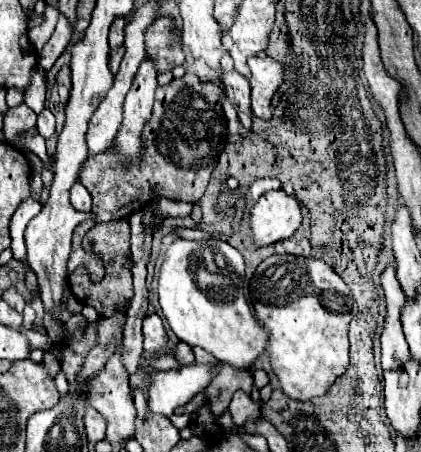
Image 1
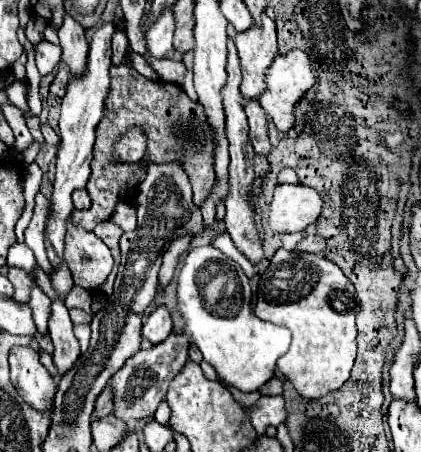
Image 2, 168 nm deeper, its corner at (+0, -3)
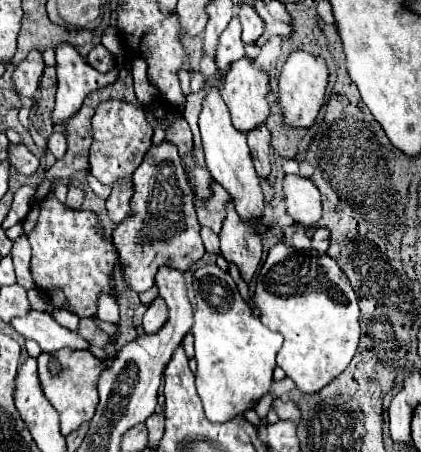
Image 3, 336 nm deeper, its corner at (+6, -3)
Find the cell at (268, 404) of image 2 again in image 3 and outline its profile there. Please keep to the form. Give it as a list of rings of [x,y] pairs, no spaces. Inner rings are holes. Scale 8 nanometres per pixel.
[[[276,399],[272,403],[272,409],[278,413],[278,417],[282,421],[292,421],[292,423],[298,423],[300,419],[300,411],[298,411],[298,405],[290,399]]]

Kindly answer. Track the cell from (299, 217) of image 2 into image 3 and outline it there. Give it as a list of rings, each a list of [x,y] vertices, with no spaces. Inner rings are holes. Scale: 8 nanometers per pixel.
[[[286,175],[282,183],[286,213],[294,219],[294,223],[312,227],[318,223],[322,215],[322,199],[320,191],[310,179],[298,175]]]

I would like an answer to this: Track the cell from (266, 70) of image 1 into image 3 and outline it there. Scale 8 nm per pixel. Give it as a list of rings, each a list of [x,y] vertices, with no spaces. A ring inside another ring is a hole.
[[[304,51],[288,55],[278,77],[278,105],[282,109],[282,121],[290,127],[310,127],[324,103],[328,85],[328,67],[322,57],[312,57]]]

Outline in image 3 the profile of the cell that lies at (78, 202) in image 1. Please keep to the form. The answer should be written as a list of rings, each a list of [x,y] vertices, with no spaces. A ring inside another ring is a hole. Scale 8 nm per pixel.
[[[70,185],[70,189],[68,189],[68,199],[66,199],[66,205],[68,205],[70,209],[80,209],[80,205],[82,205],[82,199],[84,199],[84,193],[82,193],[82,189],[78,189],[78,187],[72,187],[72,185]]]

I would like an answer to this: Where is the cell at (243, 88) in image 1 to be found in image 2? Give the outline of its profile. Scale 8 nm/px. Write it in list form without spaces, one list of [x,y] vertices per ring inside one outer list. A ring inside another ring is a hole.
[[[258,101],[244,103],[248,123],[250,123],[250,143],[258,155],[270,155],[272,145],[268,139],[268,115]]]

